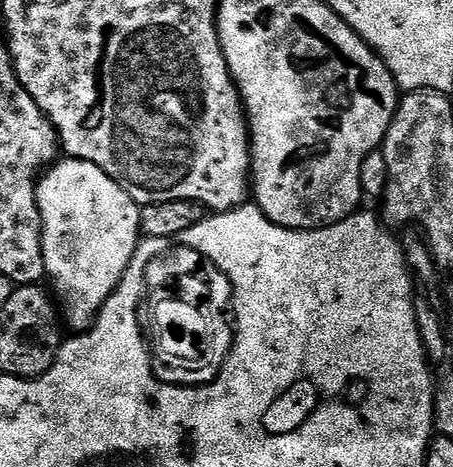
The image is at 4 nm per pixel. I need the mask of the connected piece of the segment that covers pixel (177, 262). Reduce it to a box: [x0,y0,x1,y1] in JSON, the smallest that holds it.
[137,229,239,391]

